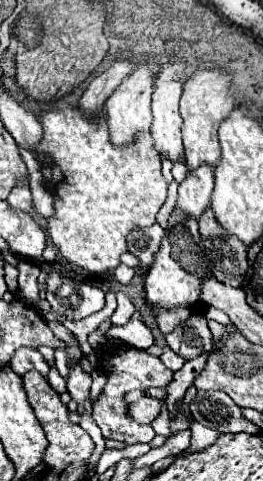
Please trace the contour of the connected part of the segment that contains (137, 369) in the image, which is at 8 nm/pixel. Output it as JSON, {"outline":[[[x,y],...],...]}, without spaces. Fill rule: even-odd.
{"outline":[[[103,343],[101,347],[97,347],[99,351],[99,369],[107,375],[107,383],[101,391],[101,395],[93,401],[93,419],[99,425],[99,429],[103,431],[103,437],[107,439],[117,439],[125,445],[133,445],[133,443],[151,443],[151,439],[155,437],[155,431],[151,425],[141,425],[135,423],[127,411],[129,411],[129,403],[125,401],[125,395],[131,389],[139,389],[139,387],[167,387],[173,379],[173,371],[169,371],[159,357],[149,355],[147,351],[135,349],[135,347],[125,347],[125,345],[113,345],[113,343]]]}

